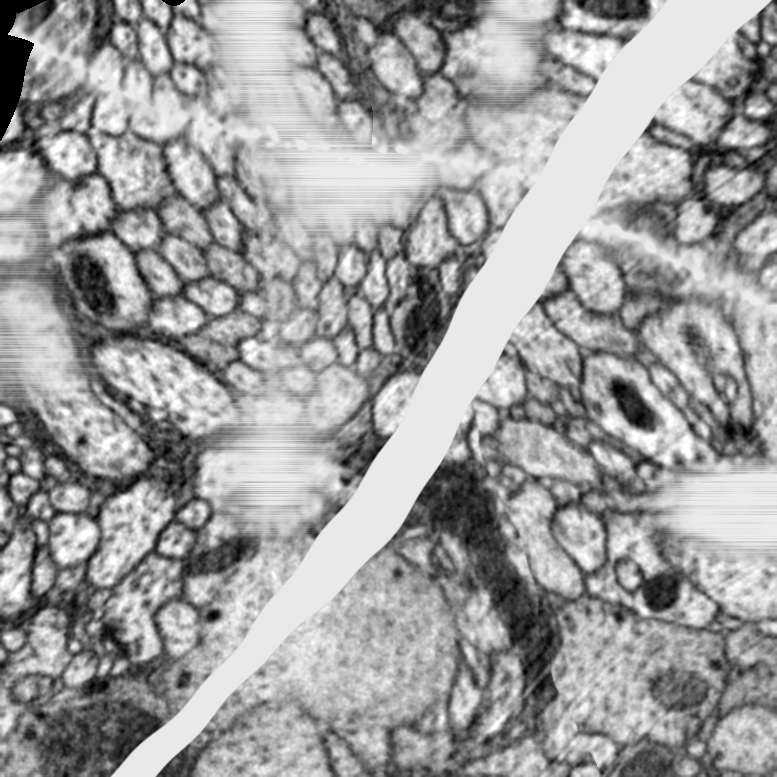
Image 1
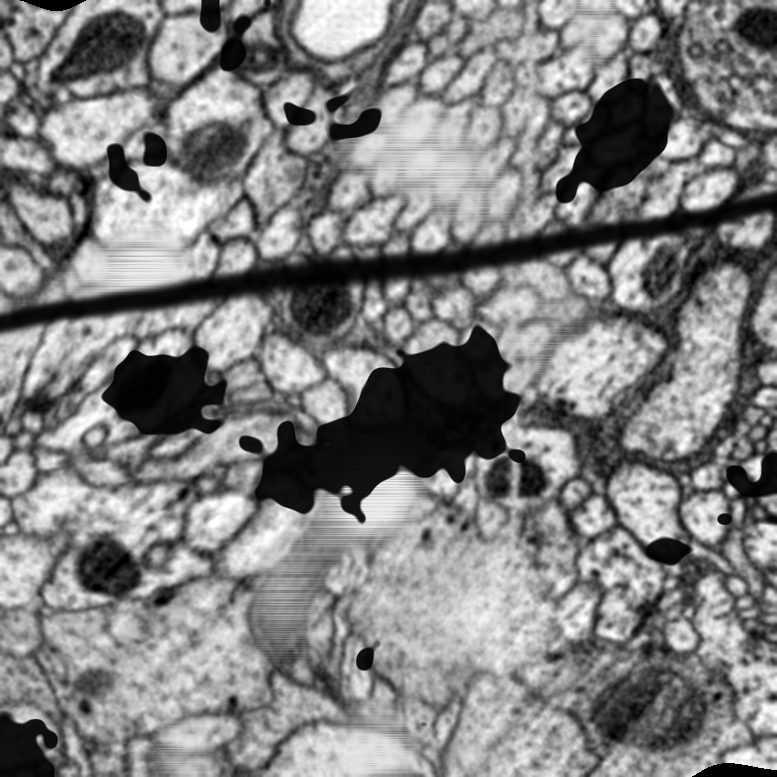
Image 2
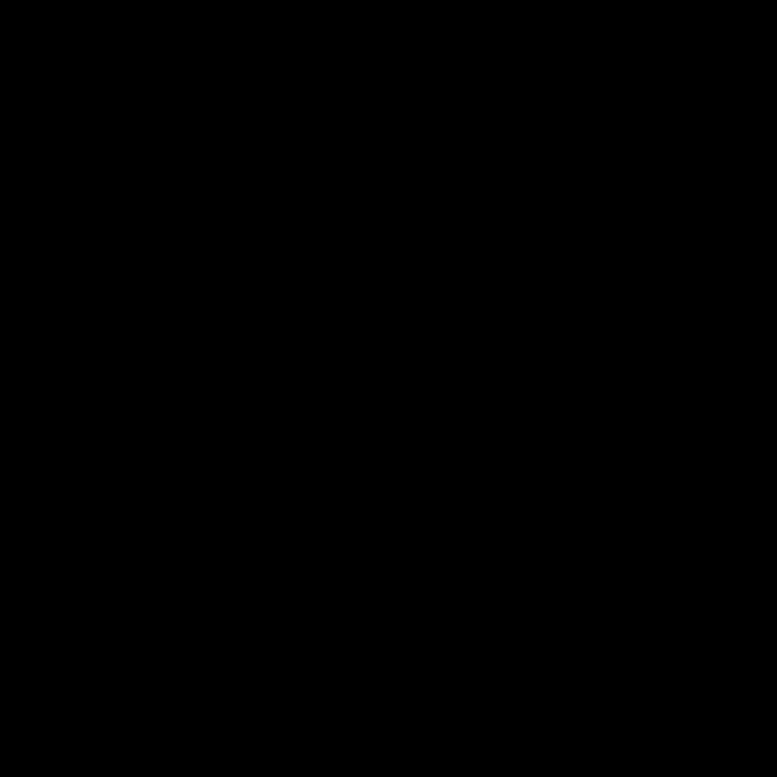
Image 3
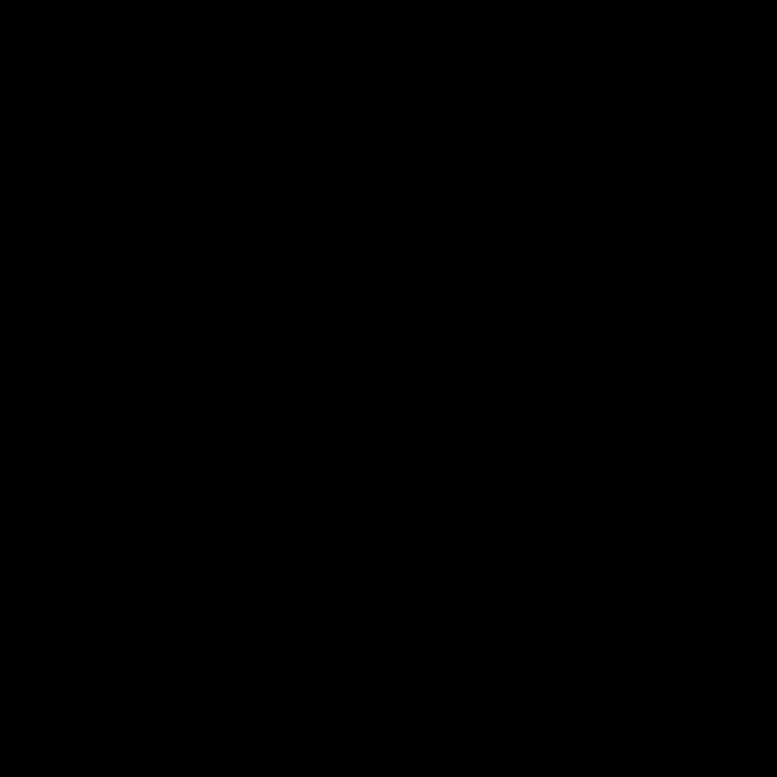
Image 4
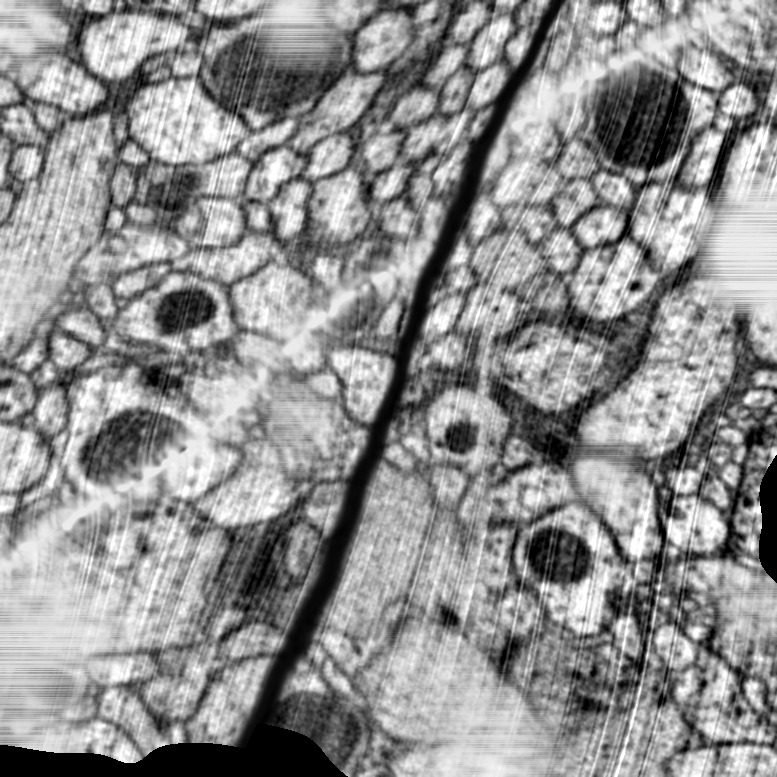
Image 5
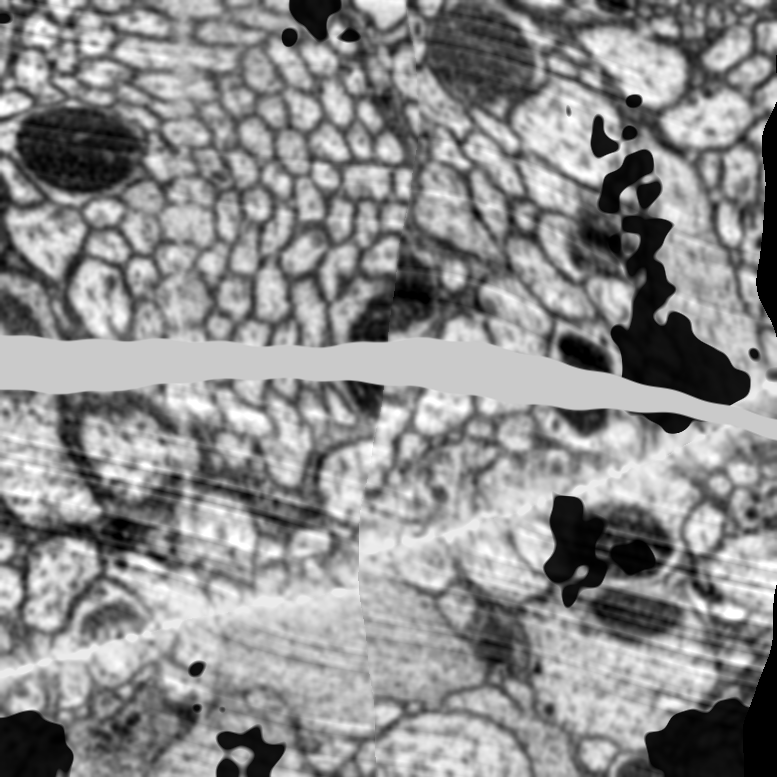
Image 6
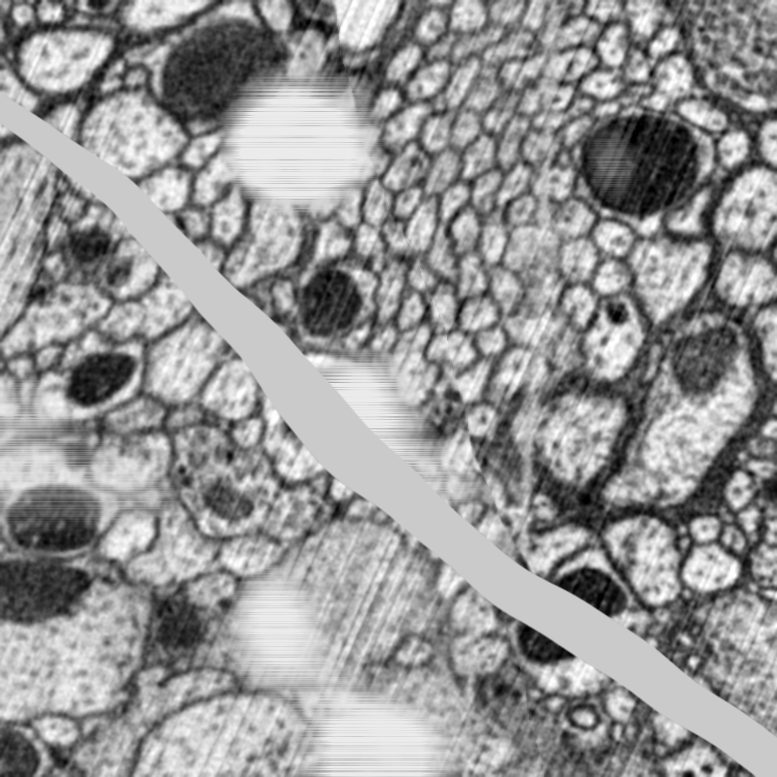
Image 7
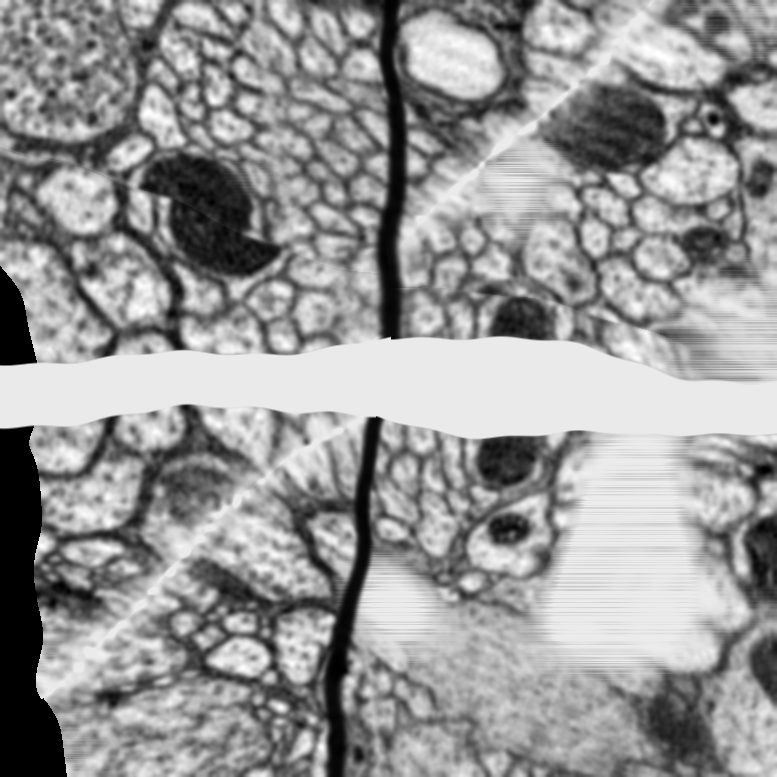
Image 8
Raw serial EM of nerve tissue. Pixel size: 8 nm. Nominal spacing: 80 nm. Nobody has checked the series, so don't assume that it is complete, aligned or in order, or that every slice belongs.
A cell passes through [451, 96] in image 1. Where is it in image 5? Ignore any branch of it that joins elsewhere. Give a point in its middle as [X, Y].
[342, 104]

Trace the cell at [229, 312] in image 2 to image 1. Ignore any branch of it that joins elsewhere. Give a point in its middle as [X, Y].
[546, 349]

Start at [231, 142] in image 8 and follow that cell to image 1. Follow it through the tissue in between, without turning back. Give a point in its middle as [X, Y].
[153, 50]

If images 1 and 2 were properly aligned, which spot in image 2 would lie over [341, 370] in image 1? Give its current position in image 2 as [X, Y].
[435, 325]

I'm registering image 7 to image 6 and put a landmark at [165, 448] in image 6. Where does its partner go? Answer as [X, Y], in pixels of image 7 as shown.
[550, 420]

